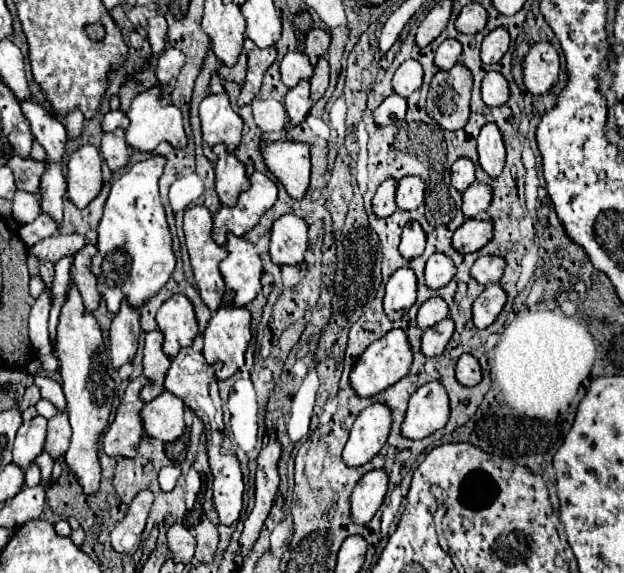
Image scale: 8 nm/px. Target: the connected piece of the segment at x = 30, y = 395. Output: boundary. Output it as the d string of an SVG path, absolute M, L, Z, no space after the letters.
M32 384L26 388L25 394L22 398L22 403L20 403L20 409L23 412L29 406L35 406L40 399L41 395L39 388Z

